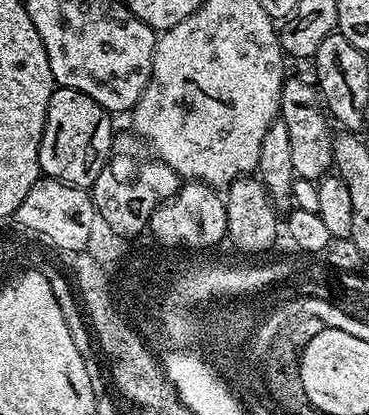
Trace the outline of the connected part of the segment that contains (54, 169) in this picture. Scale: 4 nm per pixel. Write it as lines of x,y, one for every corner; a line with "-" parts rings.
57,87
50,98
40,143
40,170
47,179
91,189
114,151
113,117
94,98
73,88

